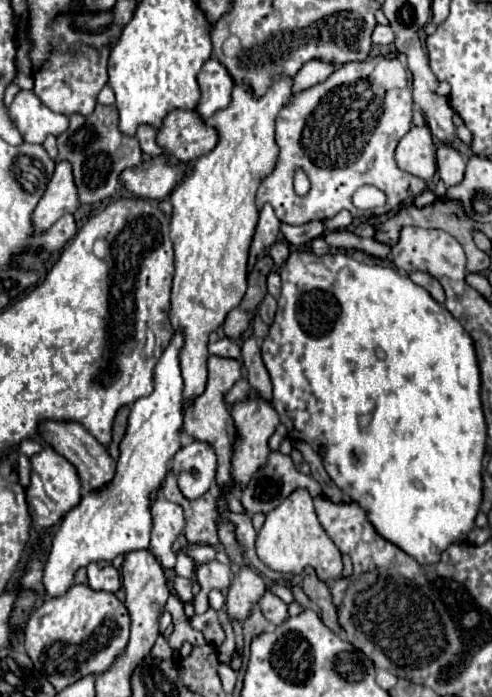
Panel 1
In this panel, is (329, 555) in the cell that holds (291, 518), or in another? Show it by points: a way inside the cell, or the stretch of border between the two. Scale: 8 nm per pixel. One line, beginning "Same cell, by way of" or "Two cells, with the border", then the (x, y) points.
Same cell, by way of (299, 541), (325, 549)

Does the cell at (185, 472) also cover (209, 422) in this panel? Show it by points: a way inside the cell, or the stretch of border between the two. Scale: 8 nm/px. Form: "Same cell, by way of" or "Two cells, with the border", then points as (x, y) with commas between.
Two cells, with the border (188, 439), (207, 442), (214, 448), (217, 456), (217, 476), (215, 477), (214, 486)

